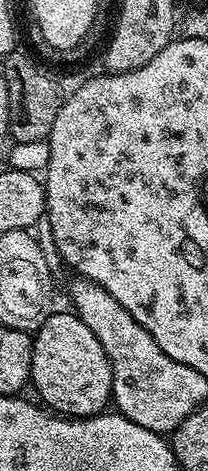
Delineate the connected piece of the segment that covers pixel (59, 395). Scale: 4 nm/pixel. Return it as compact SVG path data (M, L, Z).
M70 310L47 316L31 341L30 386L52 412L64 417L86 417L108 410L111 397L111 366L101 341Z

